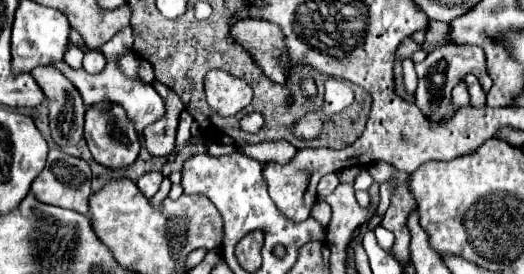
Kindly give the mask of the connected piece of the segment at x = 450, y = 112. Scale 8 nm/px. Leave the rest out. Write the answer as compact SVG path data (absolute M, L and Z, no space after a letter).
M440 46L434 52L430 52L426 56L426 60L416 64L416 74L418 74L418 88L416 88L416 106L420 108L420 112L426 116L426 120L430 124L436 124L440 120L452 118L454 116L454 106L452 106L452 88L458 84L458 80L462 80L466 74L476 74L482 90L488 92L492 88L492 80L486 74L486 56L484 50L478 46Z

